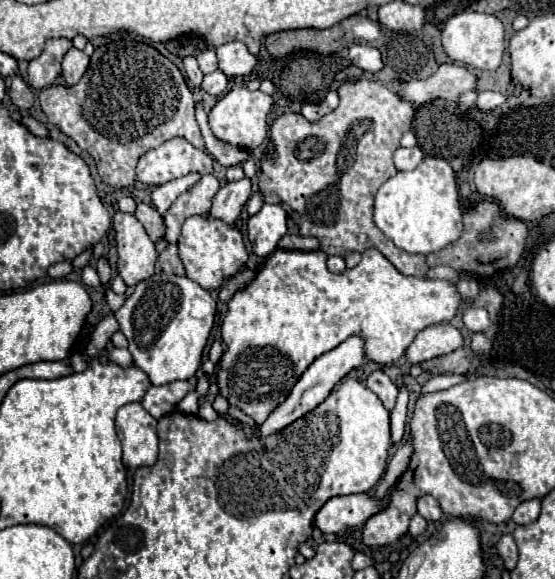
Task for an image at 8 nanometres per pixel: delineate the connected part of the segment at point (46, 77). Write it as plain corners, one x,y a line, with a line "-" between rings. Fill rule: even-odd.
66,38
48,40
42,54
28,64
28,86
42,90
54,84
62,72
62,58
72,48
72,42

